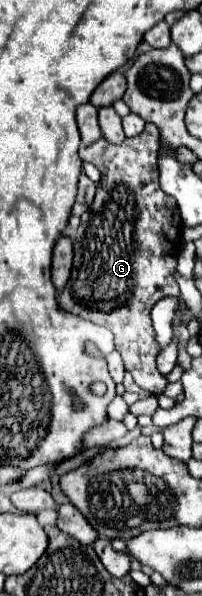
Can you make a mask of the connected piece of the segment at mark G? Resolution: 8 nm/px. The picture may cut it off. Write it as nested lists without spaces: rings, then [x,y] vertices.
[[[147,124],[145,130],[135,138],[125,138],[123,144],[111,144],[105,138],[99,138],[91,146],[79,150],[81,160],[93,162],[101,172],[101,182],[97,186],[97,196],[91,204],[91,212],[81,216],[81,226],[73,244],[73,270],[65,290],[59,294],[59,306],[65,312],[81,316],[89,322],[107,326],[115,336],[115,350],[121,354],[125,370],[133,374],[133,380],[149,390],[151,394],[161,394],[167,386],[163,374],[157,372],[155,358],[159,346],[155,344],[155,334],[151,326],[151,308],[165,296],[179,296],[179,286],[173,278],[177,266],[177,254],[181,248],[181,216],[175,198],[167,196],[159,188],[159,170],[157,170],[157,152],[159,152],[159,130],[153,124]]]

